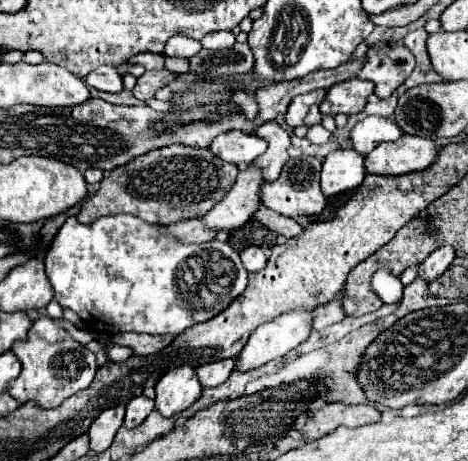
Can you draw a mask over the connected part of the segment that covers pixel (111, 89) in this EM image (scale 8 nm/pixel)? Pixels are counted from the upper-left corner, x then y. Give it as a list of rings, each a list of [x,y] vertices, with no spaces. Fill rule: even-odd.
[[[103,65],[97,71],[91,71],[83,81],[89,87],[101,89],[101,91],[107,91],[107,93],[119,93],[119,91],[123,91],[121,75],[117,73],[115,67],[109,67],[109,65]]]

